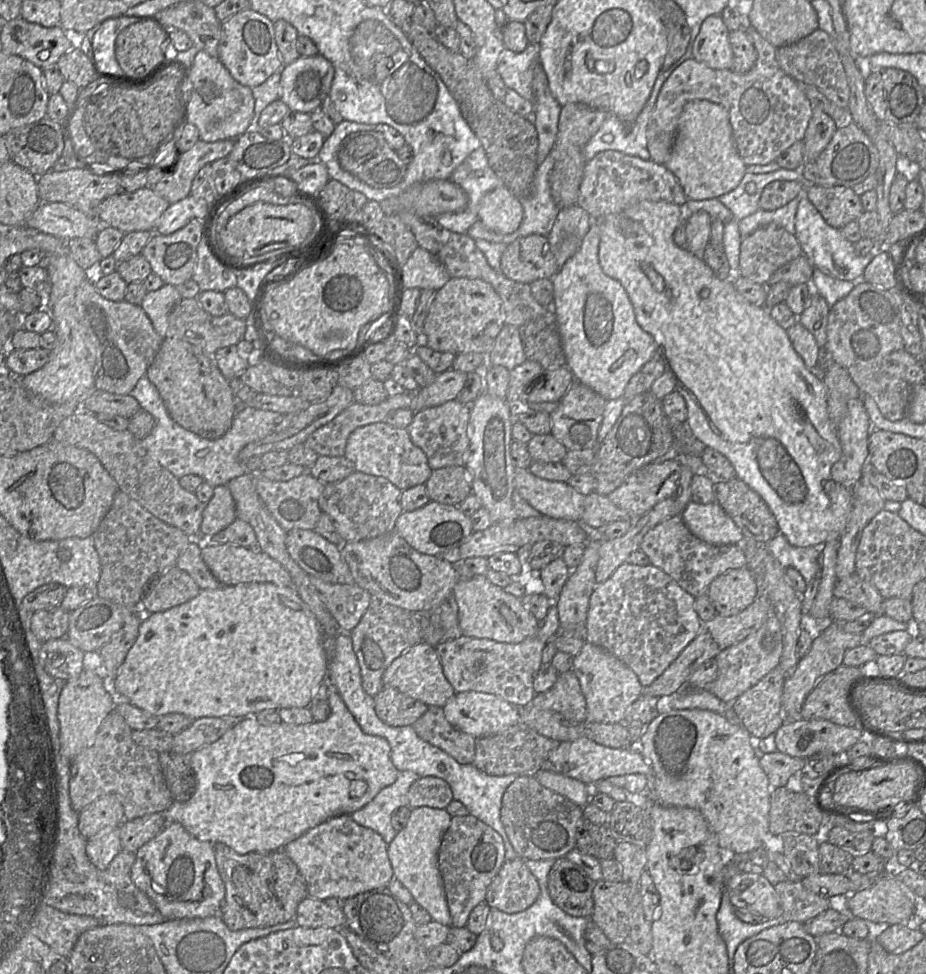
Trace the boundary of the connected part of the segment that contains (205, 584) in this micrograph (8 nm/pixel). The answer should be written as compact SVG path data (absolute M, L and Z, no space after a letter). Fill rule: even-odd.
M190 539L188 547L179 556L175 566L186 571L200 589L217 589L221 586L202 559L201 545L196 539Z

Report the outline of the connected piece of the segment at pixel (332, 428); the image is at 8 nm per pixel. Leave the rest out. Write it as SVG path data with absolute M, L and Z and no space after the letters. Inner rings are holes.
M414 393L389 396L377 405L353 402L333 420L314 431L305 444L319 456L344 456L350 434L359 427L385 421L392 411L409 409Z

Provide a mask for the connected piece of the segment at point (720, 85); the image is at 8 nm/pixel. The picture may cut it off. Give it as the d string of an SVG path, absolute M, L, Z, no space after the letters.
M748 22L743 28L757 51L755 64L748 72L738 74L731 69L713 69L691 58L682 62L668 76L661 87L647 126L647 146L651 161L662 165L668 161L677 135L679 117L684 106L692 100L708 100L722 105L728 111L736 147L746 166L770 164L791 145L803 140L812 116L812 104L799 85L802 82L798 82L780 68L775 57L775 46L765 40Z

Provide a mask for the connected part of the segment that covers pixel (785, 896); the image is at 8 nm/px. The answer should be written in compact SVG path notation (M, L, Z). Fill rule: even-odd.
M787 879L774 886L779 895L783 922L806 923L829 908L829 899L806 889L800 880Z

